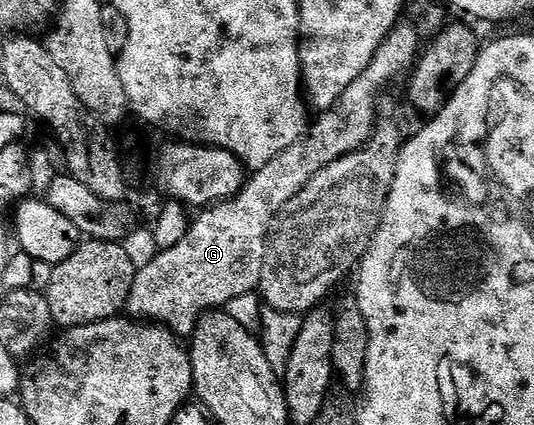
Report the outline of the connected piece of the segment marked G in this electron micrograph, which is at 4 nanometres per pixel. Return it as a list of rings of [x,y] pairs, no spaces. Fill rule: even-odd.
[[[397,28],[391,30],[386,41],[378,48],[378,52],[372,57],[372,62],[342,92],[339,102],[330,110],[323,111],[319,115],[320,119],[311,127],[307,127],[304,137],[299,138],[286,152],[282,152],[270,164],[266,164],[261,170],[255,171],[245,181],[244,187],[232,198],[227,198],[225,202],[218,202],[211,208],[204,208],[200,214],[191,219],[186,236],[174,244],[174,248],[166,248],[159,251],[149,260],[145,266],[141,265],[136,271],[136,279],[128,293],[126,310],[133,319],[147,320],[152,324],[167,324],[169,327],[184,326],[188,318],[195,319],[196,305],[205,306],[203,309],[208,312],[215,311],[217,308],[224,308],[230,300],[235,297],[246,296],[253,293],[260,284],[260,264],[262,261],[262,247],[270,233],[270,227],[276,221],[281,212],[288,210],[290,200],[306,188],[306,184],[322,168],[334,164],[342,156],[362,148],[370,140],[373,130],[376,129],[378,113],[376,114],[376,97],[384,90],[387,82],[392,82],[400,73],[411,71],[418,61],[418,55],[422,50],[420,38],[416,34],[411,34],[408,30]]]

